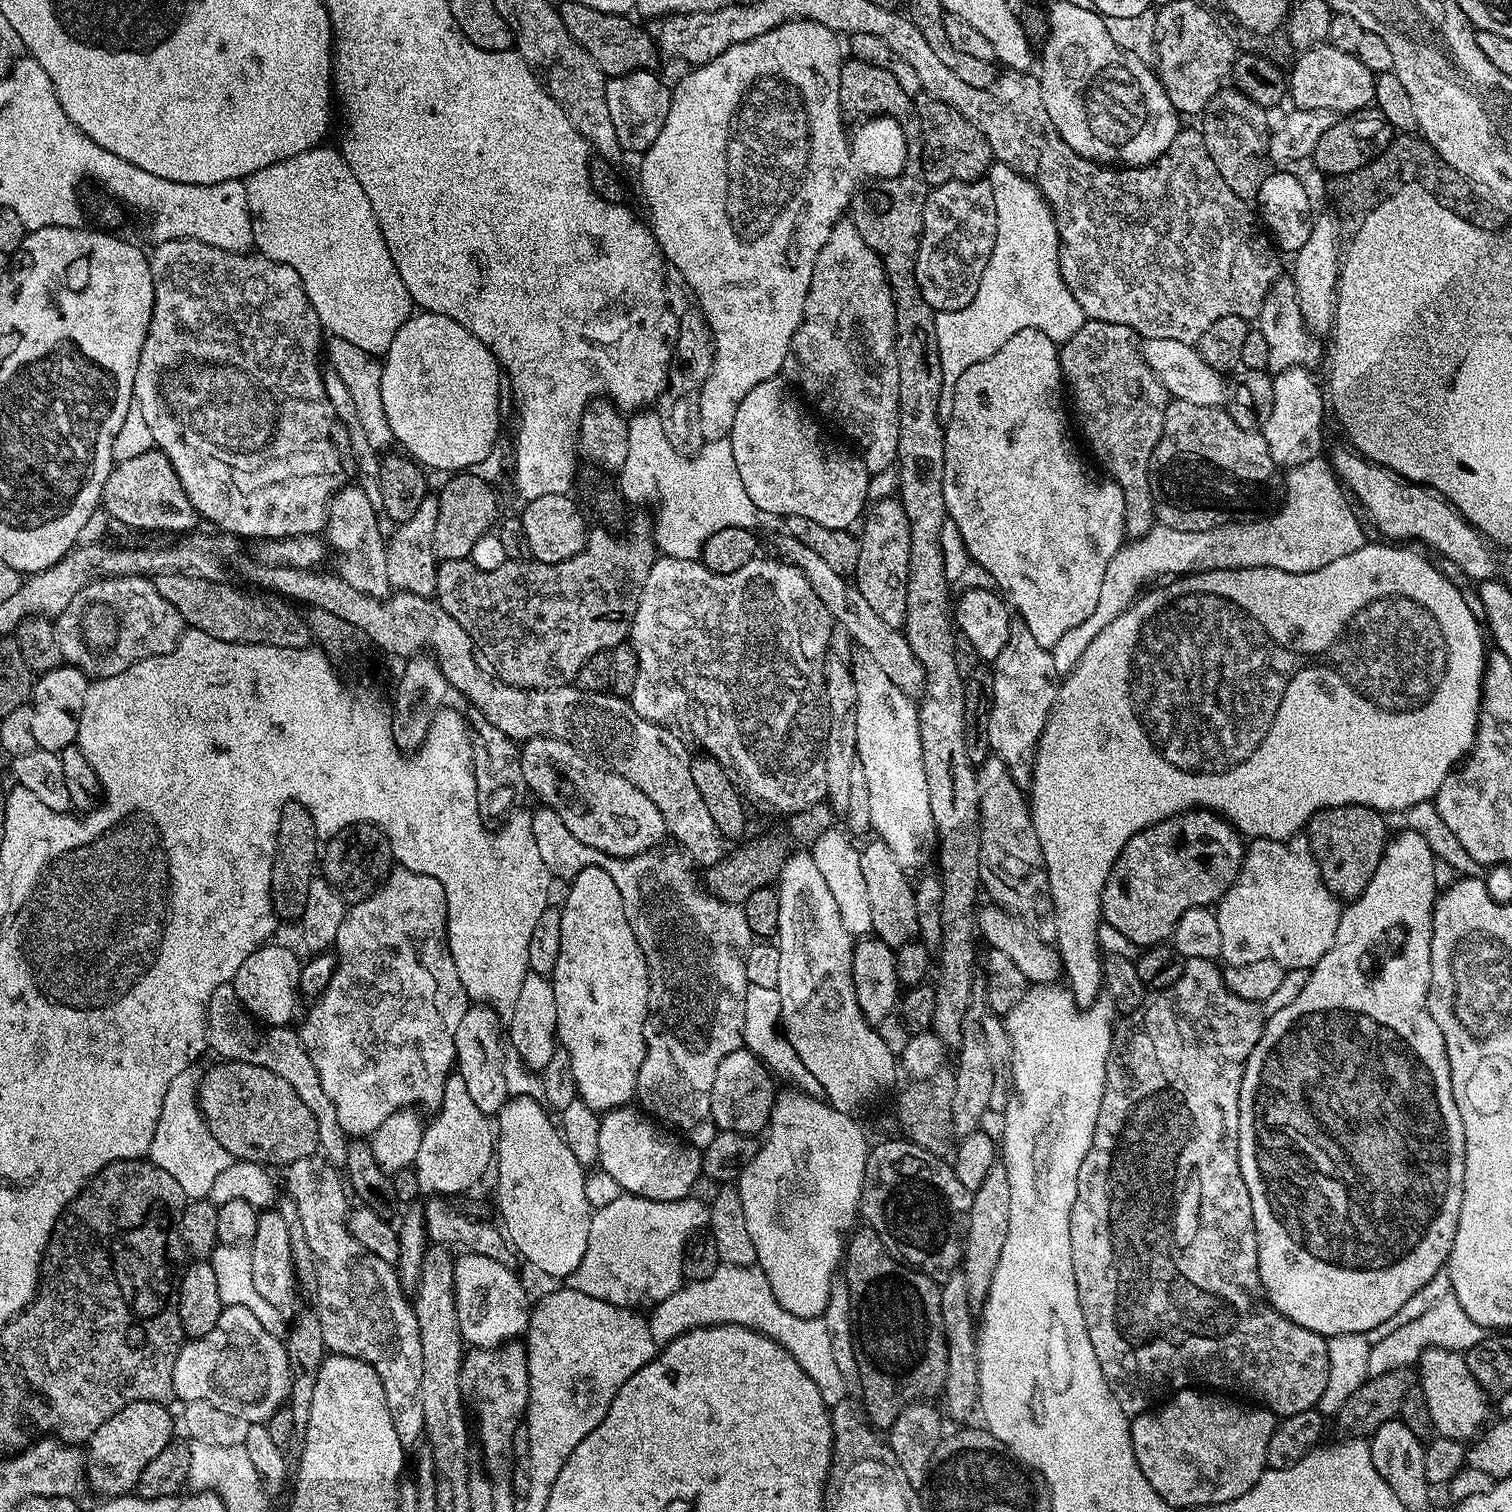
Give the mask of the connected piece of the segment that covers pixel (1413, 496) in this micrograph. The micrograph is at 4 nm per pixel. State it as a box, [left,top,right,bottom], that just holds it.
[1330,447,1492,576]

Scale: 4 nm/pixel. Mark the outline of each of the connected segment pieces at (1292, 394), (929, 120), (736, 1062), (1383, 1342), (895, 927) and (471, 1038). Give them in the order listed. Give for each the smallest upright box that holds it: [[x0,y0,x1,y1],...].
[[1262,368,1326,470],[916,94,994,186],[710,1046,778,1136],[1369,1293,1488,1376],[860,838,918,950],[454,1003,510,1114]]

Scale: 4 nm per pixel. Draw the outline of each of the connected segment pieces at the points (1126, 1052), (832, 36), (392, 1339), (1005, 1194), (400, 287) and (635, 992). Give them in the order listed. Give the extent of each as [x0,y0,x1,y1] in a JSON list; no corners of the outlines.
[[1070,958,1330,1418],[639,20,909,441],[286,1154,424,1446],[962,1162,1010,1306],[246,146,414,358],[550,866,648,1114]]

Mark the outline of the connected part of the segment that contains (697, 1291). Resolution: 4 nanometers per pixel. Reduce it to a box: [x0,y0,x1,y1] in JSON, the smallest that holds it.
[647,1266,849,1406]

